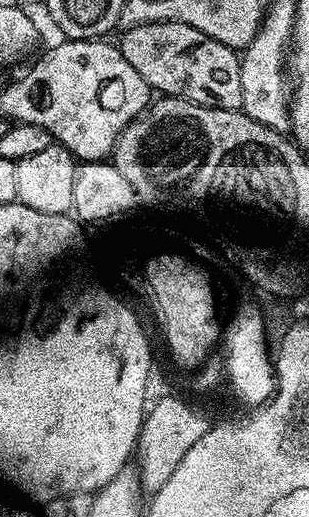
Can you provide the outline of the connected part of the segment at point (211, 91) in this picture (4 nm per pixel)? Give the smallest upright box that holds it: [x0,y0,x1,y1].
[118,22,243,110]

